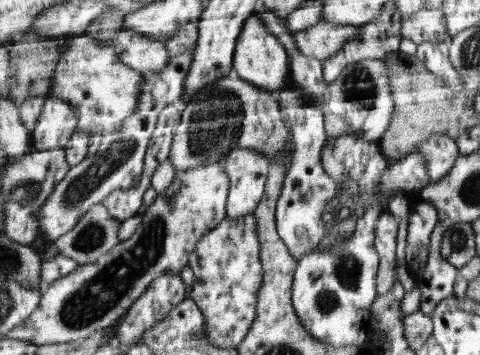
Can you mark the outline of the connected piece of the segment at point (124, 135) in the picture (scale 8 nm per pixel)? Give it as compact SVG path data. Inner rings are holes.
M183 52L177 57L172 57L169 66L161 70L159 74L142 75L135 114L127 118L119 132L103 135L97 152L70 167L65 179L55 185L53 193L40 207L36 217L42 233L50 241L54 243L58 237L65 236L65 233L75 227L81 217L89 212L91 206L102 203L114 190L139 185L146 147L156 129L159 113L170 104L177 105L177 108L181 106L191 57L189 52Z

